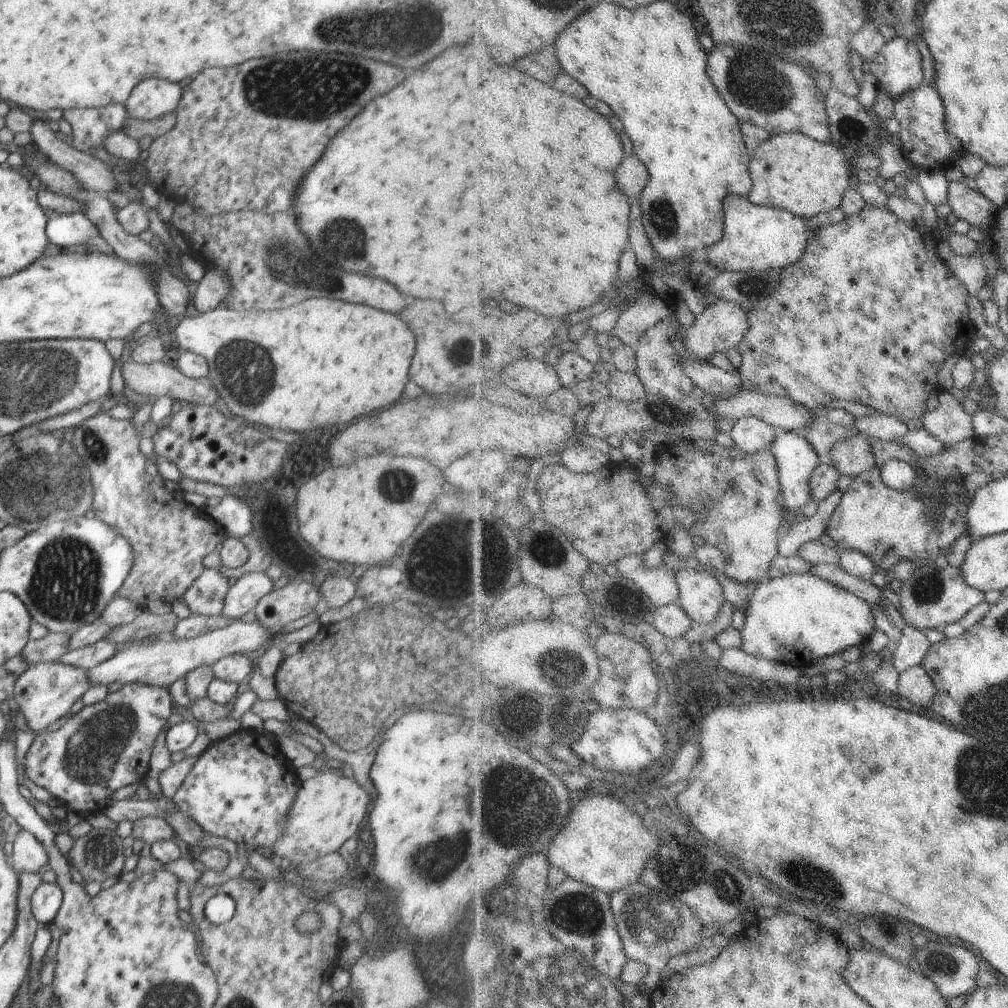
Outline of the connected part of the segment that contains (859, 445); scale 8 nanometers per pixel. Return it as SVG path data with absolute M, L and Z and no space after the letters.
M866 436L846 439L836 445L829 459L842 476L850 475L852 478L872 470L877 464L876 454L872 448L873 441Z

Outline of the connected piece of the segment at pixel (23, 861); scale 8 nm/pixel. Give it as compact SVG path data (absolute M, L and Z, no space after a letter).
M21 828L11 840L13 841L13 852L10 855L9 863L17 873L34 872L36 874L46 864L49 864L44 846L32 832Z

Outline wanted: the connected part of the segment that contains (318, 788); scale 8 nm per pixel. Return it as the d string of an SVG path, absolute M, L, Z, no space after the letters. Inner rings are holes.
M330 771L318 773L301 783L296 800L286 814L282 836L273 846L273 854L298 864L307 864L338 851L348 838L359 833L362 820L368 812L368 804L368 792L353 777Z

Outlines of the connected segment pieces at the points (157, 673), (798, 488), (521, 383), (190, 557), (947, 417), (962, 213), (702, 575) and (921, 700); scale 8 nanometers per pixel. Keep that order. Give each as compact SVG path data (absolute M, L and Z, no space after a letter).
M242 619L234 620L230 626L214 630L192 638L173 638L172 635L163 635L156 642L144 641L144 644L134 644L124 650L118 651L110 660L102 662L94 668L88 669L88 680L90 687L96 684L104 684L110 687L112 682L126 684L146 684L146 686L158 686L158 688L169 688L178 678L188 674L189 670L200 668L200 666L213 666L218 660L232 654L258 655L264 646L273 638L274 630L264 628L257 622L242 622Z
M789 431L782 438L777 438L771 449L780 466L784 510L794 512L812 500L810 484L824 458L800 431Z
M531 358L509 364L501 381L514 390L564 390L557 367Z
M98 412L70 431L72 445L80 458L79 463L83 463L90 472L90 481L87 484L91 485L93 502L84 517L100 520L114 528L120 536L128 538L132 550L136 552L134 566L128 572L120 590L116 592L115 598L130 598L142 608L152 600L163 600L168 604L180 600L188 586L205 569L202 564L204 557L214 552L216 546L223 544L228 538L225 529L214 518L208 518L202 510L188 504L181 491L172 492L166 489L164 479L138 447L142 434L137 431L133 420L115 419L105 412Z
M947 390L940 392L938 398L938 408L923 415L923 427L926 432L944 445L972 439L974 437L973 415L968 414L963 403L956 400Z
M949 182L947 204L958 220L964 220L980 231L992 232L996 226L999 208L979 191L975 191L964 182Z
M687 568L677 572L681 602L696 625L718 620L727 603L724 586L706 570Z
M918 665L900 674L899 692L920 706L930 707L936 688L932 678L926 674L926 670Z

